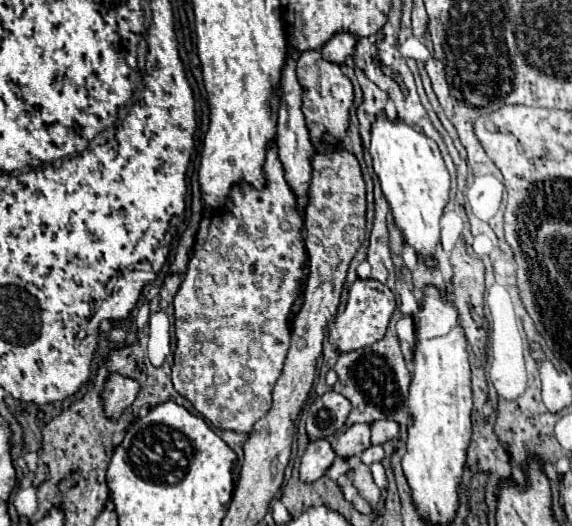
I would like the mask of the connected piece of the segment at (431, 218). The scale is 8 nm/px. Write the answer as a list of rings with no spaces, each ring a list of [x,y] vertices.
[[[380,114],[370,128],[372,142],[370,154],[374,160],[374,172],[382,184],[382,192],[392,208],[394,220],[402,230],[404,240],[426,258],[430,266],[436,264],[434,250],[440,242],[440,216],[448,202],[450,174],[442,160],[442,154],[432,138],[414,130],[400,118],[388,118]]]

